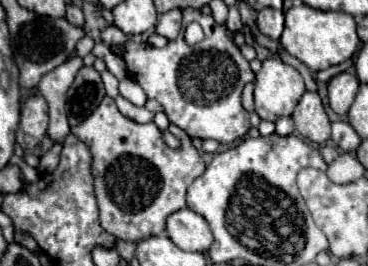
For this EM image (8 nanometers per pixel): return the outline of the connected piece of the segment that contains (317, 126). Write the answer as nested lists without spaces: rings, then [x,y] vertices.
[[[317,91],[303,93],[301,101],[293,111],[293,121],[299,135],[307,137],[313,143],[321,145],[331,137],[331,121]]]

